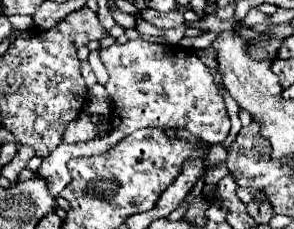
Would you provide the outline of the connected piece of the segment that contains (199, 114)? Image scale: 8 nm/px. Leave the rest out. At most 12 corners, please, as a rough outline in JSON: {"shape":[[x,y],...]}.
{"shape":[[142,39],[100,49],[110,131],[60,143],[36,171],[52,197],[66,163],[142,127],[228,137],[214,79],[192,51]]}

